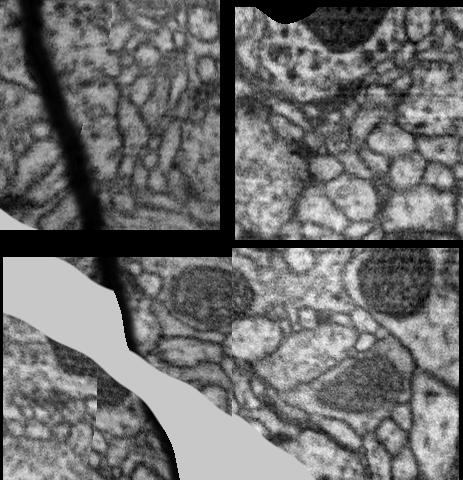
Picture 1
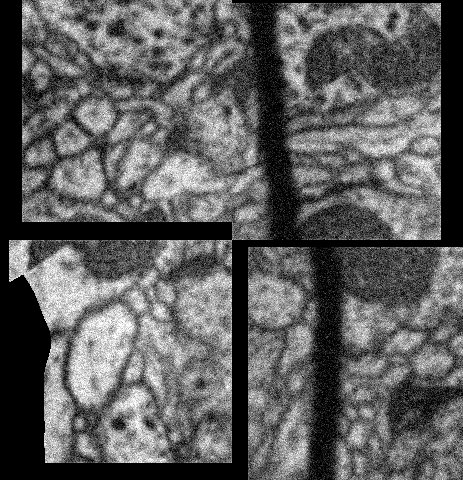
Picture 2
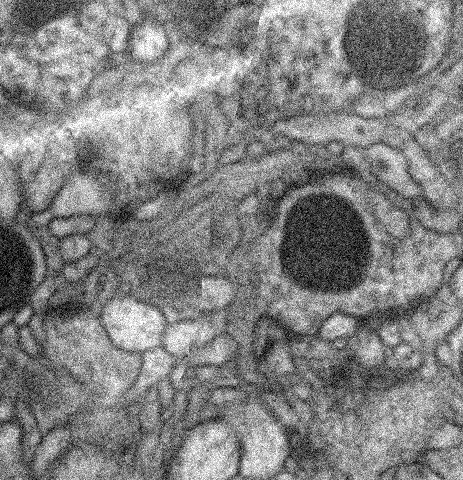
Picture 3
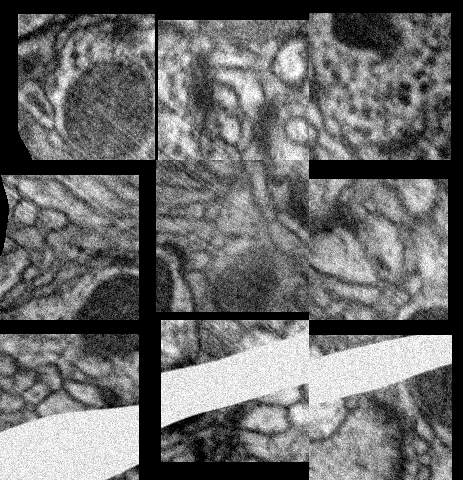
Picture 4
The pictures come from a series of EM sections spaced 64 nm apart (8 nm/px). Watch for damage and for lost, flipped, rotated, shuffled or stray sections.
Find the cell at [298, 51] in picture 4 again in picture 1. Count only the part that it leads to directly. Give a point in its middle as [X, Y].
[204, 24]

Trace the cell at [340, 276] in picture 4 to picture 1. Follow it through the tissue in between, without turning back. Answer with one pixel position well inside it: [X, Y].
[311, 206]

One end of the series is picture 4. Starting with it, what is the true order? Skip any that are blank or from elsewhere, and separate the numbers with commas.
4, 2, 3, 1

